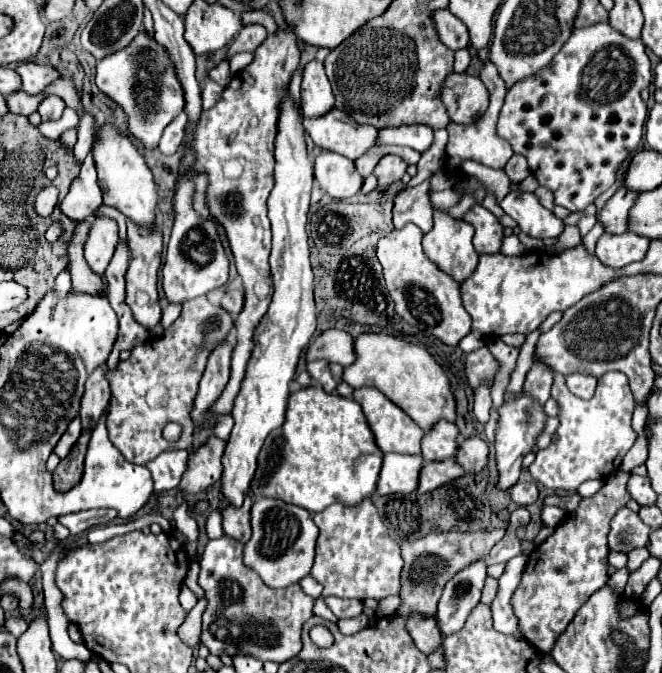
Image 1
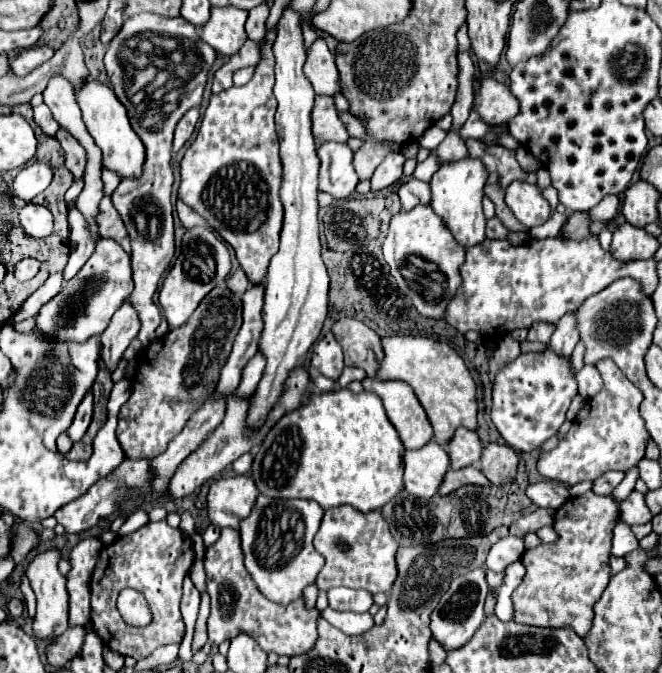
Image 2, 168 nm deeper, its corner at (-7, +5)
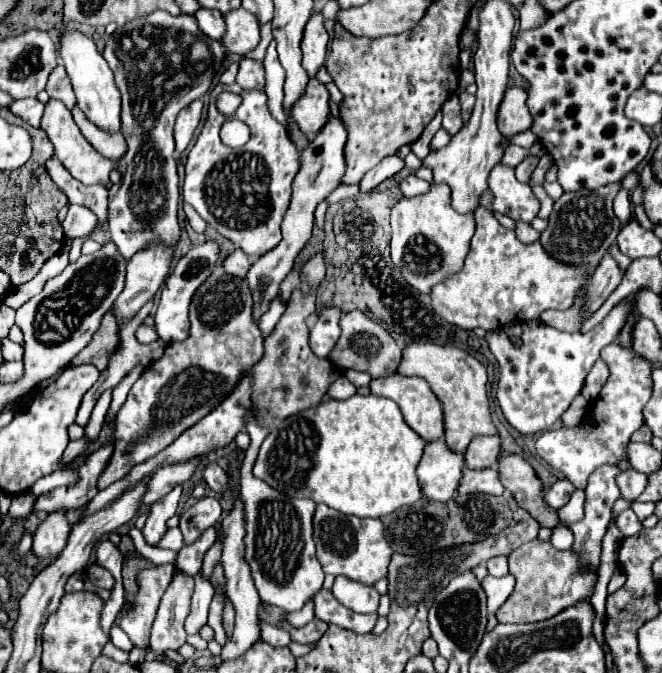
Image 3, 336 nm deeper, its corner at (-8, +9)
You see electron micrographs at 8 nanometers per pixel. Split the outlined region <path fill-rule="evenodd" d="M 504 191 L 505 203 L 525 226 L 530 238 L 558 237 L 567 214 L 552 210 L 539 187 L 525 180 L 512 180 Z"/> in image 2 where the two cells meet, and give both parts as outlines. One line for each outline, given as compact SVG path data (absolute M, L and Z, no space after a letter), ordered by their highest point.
M512 180L504 191L505 203L526 230L543 225L550 218L552 209L536 185Z
M552 210L550 218L543 225L528 229L530 238L544 239L556 238L566 219L566 213L561 214L557 210Z

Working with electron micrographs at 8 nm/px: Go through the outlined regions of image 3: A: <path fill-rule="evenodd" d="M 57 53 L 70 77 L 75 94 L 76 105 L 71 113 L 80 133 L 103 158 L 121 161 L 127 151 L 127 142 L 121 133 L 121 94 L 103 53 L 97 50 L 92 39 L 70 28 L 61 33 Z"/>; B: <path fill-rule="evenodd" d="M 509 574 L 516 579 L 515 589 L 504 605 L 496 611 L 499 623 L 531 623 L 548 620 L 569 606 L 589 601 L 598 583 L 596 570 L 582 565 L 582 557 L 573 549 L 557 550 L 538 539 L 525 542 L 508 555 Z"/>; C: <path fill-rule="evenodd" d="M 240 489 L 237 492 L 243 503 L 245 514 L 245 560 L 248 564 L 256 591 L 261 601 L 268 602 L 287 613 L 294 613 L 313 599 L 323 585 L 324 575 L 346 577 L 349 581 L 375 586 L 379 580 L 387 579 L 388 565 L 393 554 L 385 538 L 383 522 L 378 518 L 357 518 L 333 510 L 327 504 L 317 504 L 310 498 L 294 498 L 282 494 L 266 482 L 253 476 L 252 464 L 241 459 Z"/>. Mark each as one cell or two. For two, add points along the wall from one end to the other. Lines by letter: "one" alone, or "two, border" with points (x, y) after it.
A: two, border (76, 104), (85, 116), (103, 131), (107, 133), (120, 133)
B: one
C: two, border (317, 504), (312, 519), (312, 539), (316, 550), (316, 557), (325, 573)

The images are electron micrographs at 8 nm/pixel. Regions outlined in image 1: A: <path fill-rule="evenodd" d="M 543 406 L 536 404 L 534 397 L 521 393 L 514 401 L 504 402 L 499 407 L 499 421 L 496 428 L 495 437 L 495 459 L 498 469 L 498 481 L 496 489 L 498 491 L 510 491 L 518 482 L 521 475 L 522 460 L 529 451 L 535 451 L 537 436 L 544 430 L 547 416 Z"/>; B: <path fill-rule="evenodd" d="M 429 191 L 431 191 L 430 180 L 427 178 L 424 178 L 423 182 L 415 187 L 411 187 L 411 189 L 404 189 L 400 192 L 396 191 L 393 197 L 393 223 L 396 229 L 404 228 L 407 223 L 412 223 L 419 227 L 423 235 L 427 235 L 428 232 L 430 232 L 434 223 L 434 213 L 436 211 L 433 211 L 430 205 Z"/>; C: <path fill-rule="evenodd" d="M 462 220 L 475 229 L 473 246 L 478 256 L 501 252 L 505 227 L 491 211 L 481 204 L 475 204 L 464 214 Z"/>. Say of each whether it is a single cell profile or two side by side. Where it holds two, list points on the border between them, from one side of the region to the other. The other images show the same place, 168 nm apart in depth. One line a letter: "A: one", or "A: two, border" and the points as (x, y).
A: one
B: one
C: one

